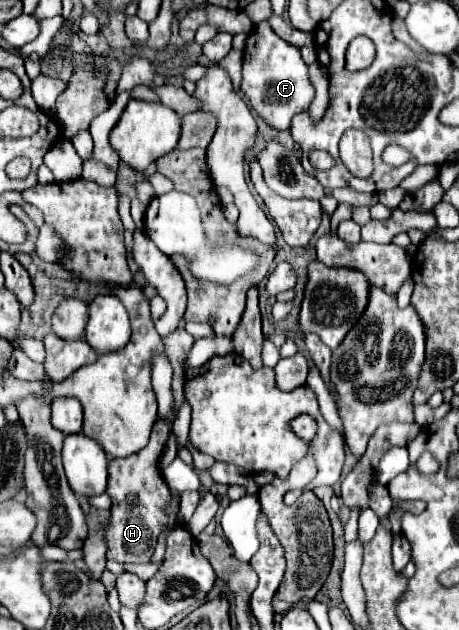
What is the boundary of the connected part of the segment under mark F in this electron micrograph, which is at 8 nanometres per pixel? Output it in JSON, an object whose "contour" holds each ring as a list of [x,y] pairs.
{"contour":[[[262,21],[248,35],[244,45],[244,67],[242,67],[242,93],[248,97],[252,109],[274,129],[286,131],[290,119],[308,109],[314,99],[314,87],[308,79],[308,67],[300,57],[300,49],[280,39],[268,21]]]}

